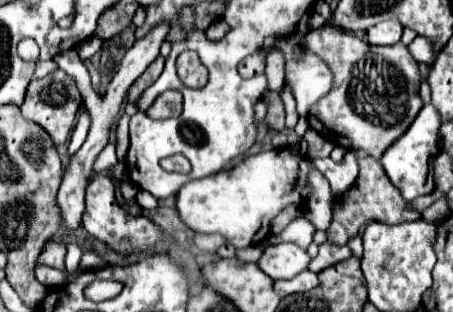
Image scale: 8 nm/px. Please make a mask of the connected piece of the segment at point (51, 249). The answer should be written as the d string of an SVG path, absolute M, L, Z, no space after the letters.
M47 243L43 249L43 255L39 255L37 261L65 271L65 253L67 253L67 249L63 243Z

